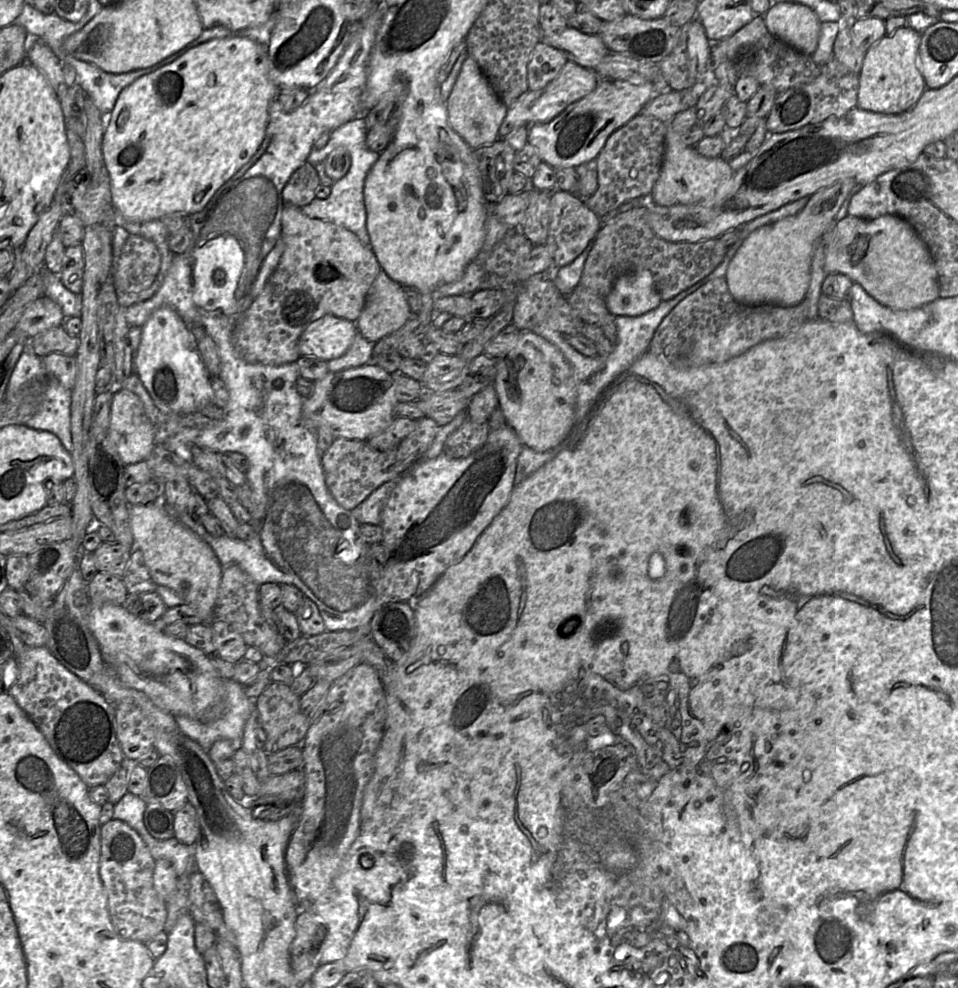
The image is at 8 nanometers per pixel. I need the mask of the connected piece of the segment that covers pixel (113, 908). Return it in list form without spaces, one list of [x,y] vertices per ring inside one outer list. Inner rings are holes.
[[[116,819],[101,825],[99,876],[112,925],[125,940],[147,943],[165,930],[166,901],[155,890],[154,865],[148,847],[133,828]]]

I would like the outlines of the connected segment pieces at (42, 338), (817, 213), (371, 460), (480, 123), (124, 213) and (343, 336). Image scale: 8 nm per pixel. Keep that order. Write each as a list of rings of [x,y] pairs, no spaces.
[[[59,325],[33,338],[30,341],[30,348],[40,357],[54,352],[76,356],[79,339],[70,335],[63,325]]]
[[[853,178],[818,191],[798,214],[762,226],[742,242],[725,274],[732,296],[743,304],[794,306],[802,302],[809,288],[812,255],[816,241],[834,221],[841,207],[861,189]]]
[[[428,417],[419,418],[415,422],[415,429],[397,447],[389,451],[376,450],[367,443],[368,441],[334,439],[331,446],[321,455],[321,462],[328,490],[340,506],[353,511],[380,485],[395,479],[424,459],[439,425]]]
[[[468,54],[456,82],[446,99],[448,122],[472,149],[491,144],[499,138],[499,128],[508,111],[481,68]]]
[[[229,35],[215,38],[184,51],[172,62],[144,75],[124,88],[111,114],[106,118],[102,140],[103,161],[111,180],[112,203],[122,220],[142,223],[159,220],[171,213],[194,214],[208,203],[213,194],[221,188],[250,158],[262,144],[269,121],[269,106],[277,98],[279,89],[270,76],[270,63],[266,47],[247,36]]]
[[[324,315],[301,334],[298,341],[299,354],[325,362],[333,360],[348,350],[356,335],[356,322]]]

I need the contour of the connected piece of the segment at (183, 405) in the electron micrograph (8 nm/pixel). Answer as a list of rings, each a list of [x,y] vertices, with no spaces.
[[[169,307],[157,309],[141,327],[141,340],[135,354],[135,372],[162,410],[190,413],[214,404],[211,377],[194,347],[191,329]]]

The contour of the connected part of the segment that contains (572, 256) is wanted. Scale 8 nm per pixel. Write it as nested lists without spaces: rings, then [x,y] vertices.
[[[559,188],[552,191],[550,208],[551,220],[547,245],[551,248],[553,268],[558,269],[571,264],[592,243],[601,227],[602,219],[586,206],[578,196]]]

